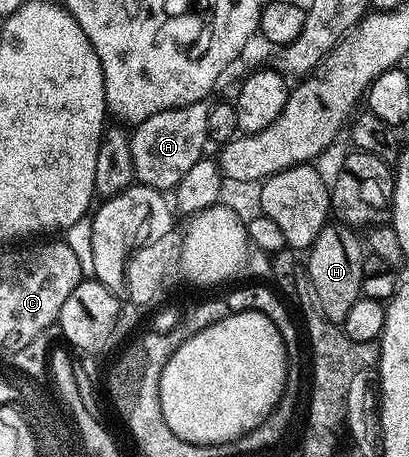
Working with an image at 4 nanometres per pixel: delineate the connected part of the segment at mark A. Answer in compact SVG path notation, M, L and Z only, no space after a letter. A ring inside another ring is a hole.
M201 101L185 104L181 108L169 108L165 112L149 116L130 131L133 168L136 179L142 185L172 182L176 187L189 168L204 157L203 149L209 146L205 128L207 107L208 103Z

